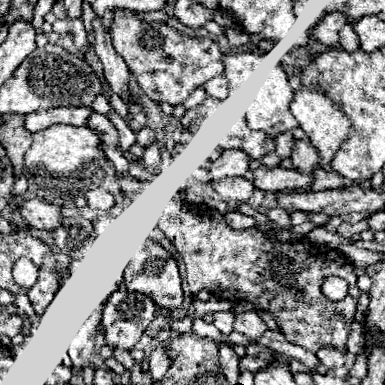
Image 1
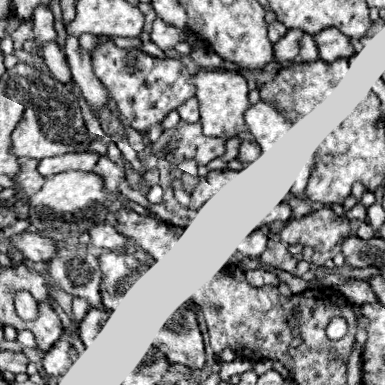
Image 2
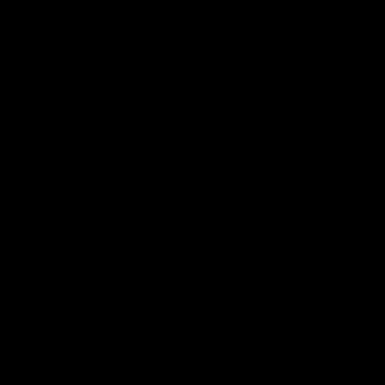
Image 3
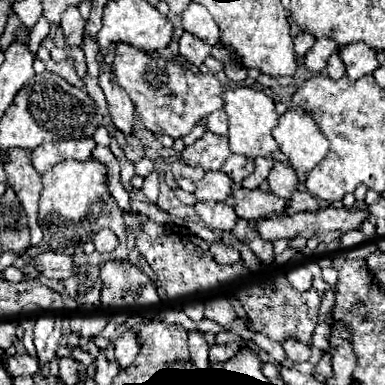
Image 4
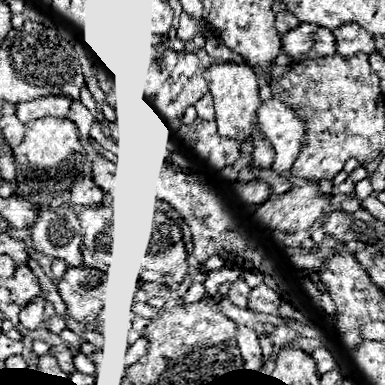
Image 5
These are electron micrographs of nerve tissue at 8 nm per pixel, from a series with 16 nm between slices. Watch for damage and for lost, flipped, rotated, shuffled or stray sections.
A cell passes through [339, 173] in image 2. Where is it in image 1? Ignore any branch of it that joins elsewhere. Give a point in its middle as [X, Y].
[376, 94]

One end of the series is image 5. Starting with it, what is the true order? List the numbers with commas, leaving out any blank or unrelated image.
5, 2, 1, 4

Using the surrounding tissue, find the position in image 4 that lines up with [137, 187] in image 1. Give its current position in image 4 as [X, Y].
[138, 223]

